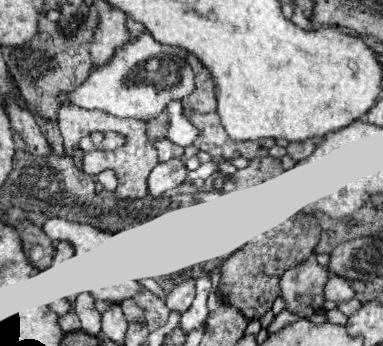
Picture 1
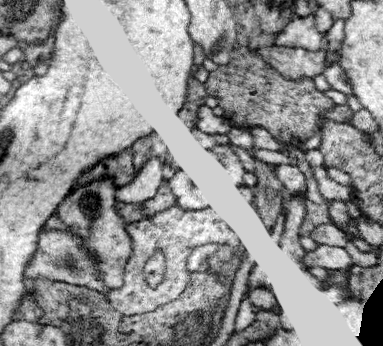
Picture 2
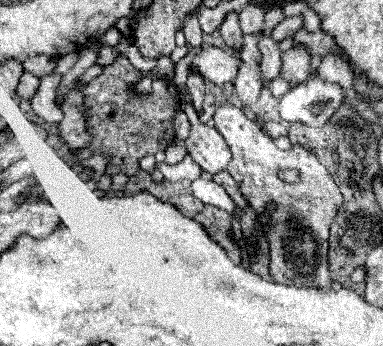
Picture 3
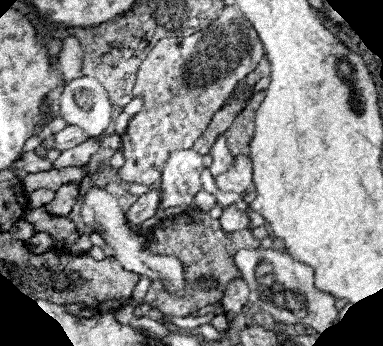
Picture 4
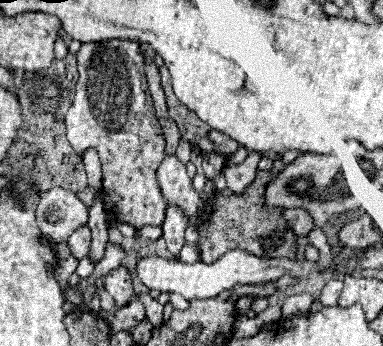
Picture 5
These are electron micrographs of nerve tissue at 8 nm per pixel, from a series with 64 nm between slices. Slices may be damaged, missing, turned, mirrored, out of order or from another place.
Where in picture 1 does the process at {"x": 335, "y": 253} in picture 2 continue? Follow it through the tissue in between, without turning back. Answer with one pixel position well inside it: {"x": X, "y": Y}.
{"x": 115, "y": 325}

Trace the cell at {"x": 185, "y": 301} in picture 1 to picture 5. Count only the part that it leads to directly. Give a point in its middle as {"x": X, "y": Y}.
{"x": 175, "y": 227}

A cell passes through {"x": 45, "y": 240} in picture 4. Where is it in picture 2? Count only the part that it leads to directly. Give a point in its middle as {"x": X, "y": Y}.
{"x": 373, "y": 233}

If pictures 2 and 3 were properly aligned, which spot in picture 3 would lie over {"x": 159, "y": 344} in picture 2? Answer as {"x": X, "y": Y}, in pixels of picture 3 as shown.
{"x": 362, "y": 156}

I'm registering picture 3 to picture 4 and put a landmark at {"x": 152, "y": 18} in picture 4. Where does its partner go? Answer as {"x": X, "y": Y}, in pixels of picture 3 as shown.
{"x": 363, "y": 205}

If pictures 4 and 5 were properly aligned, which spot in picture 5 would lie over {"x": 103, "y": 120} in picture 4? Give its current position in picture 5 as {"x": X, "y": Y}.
{"x": 83, "y": 214}

